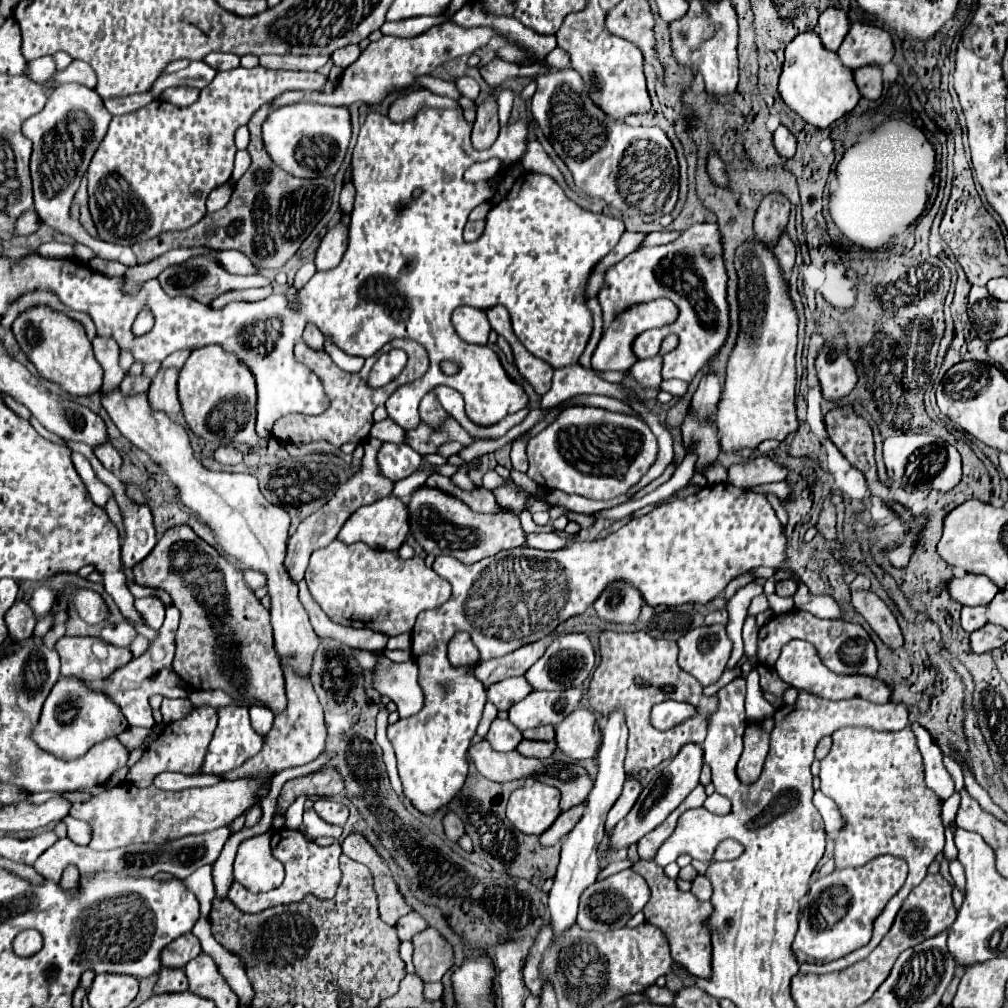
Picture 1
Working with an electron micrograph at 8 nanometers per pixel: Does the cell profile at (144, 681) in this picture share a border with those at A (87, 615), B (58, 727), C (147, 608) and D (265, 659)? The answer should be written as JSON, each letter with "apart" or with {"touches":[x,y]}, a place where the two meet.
{"A":"apart","B":{"touches":[117,707]},"C":{"touches":[164,618]},"D":{"touches":[175,650]}}

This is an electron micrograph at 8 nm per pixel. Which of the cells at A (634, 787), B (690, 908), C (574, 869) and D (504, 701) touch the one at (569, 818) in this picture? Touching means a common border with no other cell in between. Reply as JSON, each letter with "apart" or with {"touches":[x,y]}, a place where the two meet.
{"A":"apart","B":"apart","C":{"touches":[577,822]},"D":"apart"}

